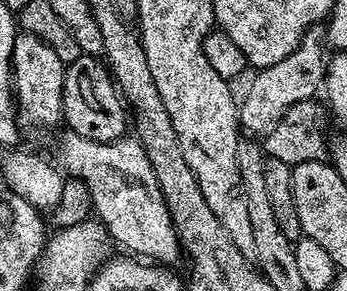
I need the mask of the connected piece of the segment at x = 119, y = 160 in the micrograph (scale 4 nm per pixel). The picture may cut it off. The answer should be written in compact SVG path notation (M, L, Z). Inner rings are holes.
M69 130L63 133L58 140L57 163L63 173L69 174L73 179L82 180L88 186L93 215L105 224L111 241L115 245L123 244L126 247L123 249L135 257L151 256L154 259L151 261L154 262L161 261L158 260L161 256L174 256L180 252L180 237L174 229L170 211L162 197L160 182L156 182L156 170L152 170L152 162L148 162L148 154L144 150L142 141L130 134L120 140L98 142Z

